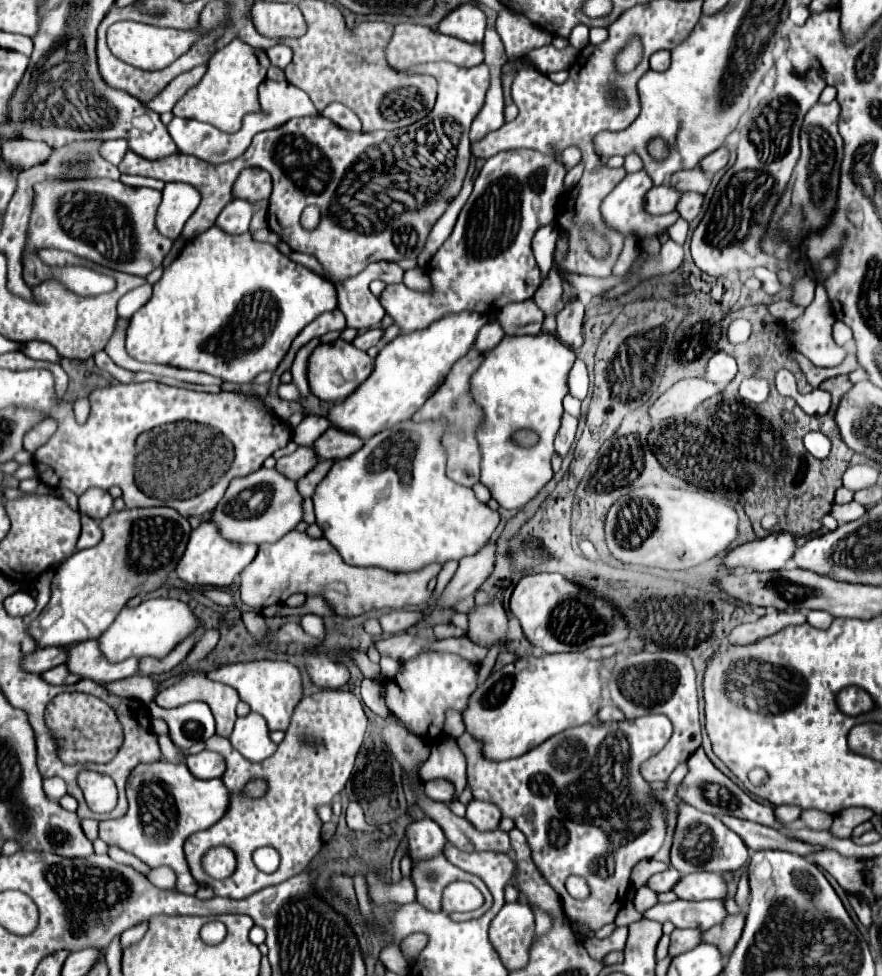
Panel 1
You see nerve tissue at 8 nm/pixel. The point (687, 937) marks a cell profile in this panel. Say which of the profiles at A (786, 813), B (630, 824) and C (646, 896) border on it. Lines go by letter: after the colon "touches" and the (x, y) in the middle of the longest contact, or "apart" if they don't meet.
A: apart
B: apart
C: apart

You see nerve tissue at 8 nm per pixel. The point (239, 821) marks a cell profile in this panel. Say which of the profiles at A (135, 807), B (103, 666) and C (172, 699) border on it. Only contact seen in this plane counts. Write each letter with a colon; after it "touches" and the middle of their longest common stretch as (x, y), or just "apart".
A: touches (203, 830)
B: apart
C: touches (221, 736)

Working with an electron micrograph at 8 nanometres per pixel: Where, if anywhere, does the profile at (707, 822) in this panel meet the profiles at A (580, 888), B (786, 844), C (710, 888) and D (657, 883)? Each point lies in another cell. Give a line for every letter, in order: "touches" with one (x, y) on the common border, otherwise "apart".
A: apart
B: touches (736, 834)
C: touches (701, 870)
D: touches (676, 870)

